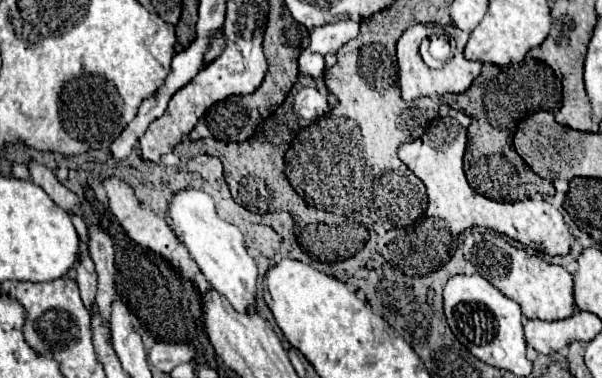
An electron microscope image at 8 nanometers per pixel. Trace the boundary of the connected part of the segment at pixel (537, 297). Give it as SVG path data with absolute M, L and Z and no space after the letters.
M468 231L464 241L464 257L478 269L478 273L488 279L496 289L500 289L506 297L514 299L522 315L528 319L542 319L542 321L558 321L574 315L574 295L572 295L572 275L560 267L542 261L536 255L530 255L524 249L516 249L500 235L492 233L478 233Z

